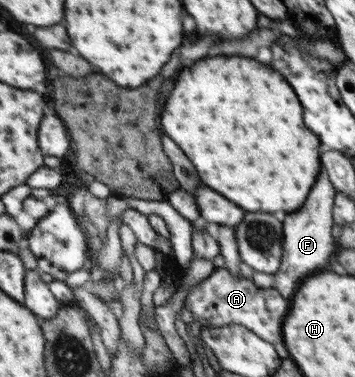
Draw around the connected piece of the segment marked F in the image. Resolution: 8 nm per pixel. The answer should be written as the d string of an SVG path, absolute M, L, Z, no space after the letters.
M323 169L321 173L317 175L317 181L305 201L305 205L291 213L291 215L285 215L283 219L283 251L279 269L273 274L274 285L273 288L285 299L291 297L297 289L297 285L311 273L319 271L319 269L325 269L333 251L335 251L335 238L331 234L334 224L334 218L332 217L334 198L336 190L331 184L331 181L327 179L327 175Z

